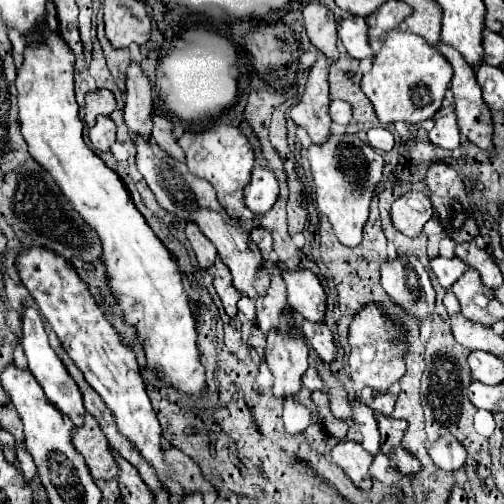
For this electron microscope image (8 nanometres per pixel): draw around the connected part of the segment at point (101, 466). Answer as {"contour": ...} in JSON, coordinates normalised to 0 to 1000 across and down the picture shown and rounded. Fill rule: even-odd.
{"contour":[[[171,821],[167,841],[159,849],[147,849],[143,881],[167,905],[183,948],[202,948],[202,952],[230,948],[234,925],[230,925],[230,917],[214,893],[214,873],[202,861],[187,825]]]}

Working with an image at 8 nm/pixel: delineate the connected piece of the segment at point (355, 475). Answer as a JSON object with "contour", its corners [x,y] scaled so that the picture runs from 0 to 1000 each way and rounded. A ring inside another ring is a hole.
{"contour":[[[671,877],[655,897],[655,913],[687,937],[687,944],[698,952],[698,960],[706,968],[714,968],[714,972],[738,968],[738,952],[730,944],[730,929],[738,921],[738,901],[726,897],[714,881]]]}

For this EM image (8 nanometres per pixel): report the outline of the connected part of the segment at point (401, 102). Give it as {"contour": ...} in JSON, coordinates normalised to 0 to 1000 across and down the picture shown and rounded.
{"contour":[[[782,56],[766,63],[758,99],[742,111],[738,139],[722,147],[718,183],[738,202],[754,246],[778,246],[790,238],[825,246],[837,238],[853,238],[873,214],[893,155],[897,131],[861,91],[810,60],[794,63]]]}

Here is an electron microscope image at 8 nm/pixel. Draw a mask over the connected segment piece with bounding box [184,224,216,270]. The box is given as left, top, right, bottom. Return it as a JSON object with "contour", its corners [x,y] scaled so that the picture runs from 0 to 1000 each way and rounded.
{"contour":[[[373,444],[365,460],[369,460],[369,472],[377,476],[377,488],[381,488],[385,504],[389,504],[393,528],[405,532],[405,536],[417,536],[425,528],[425,520],[429,520],[425,484],[409,468],[401,468],[401,460],[393,456],[389,444]]]}

